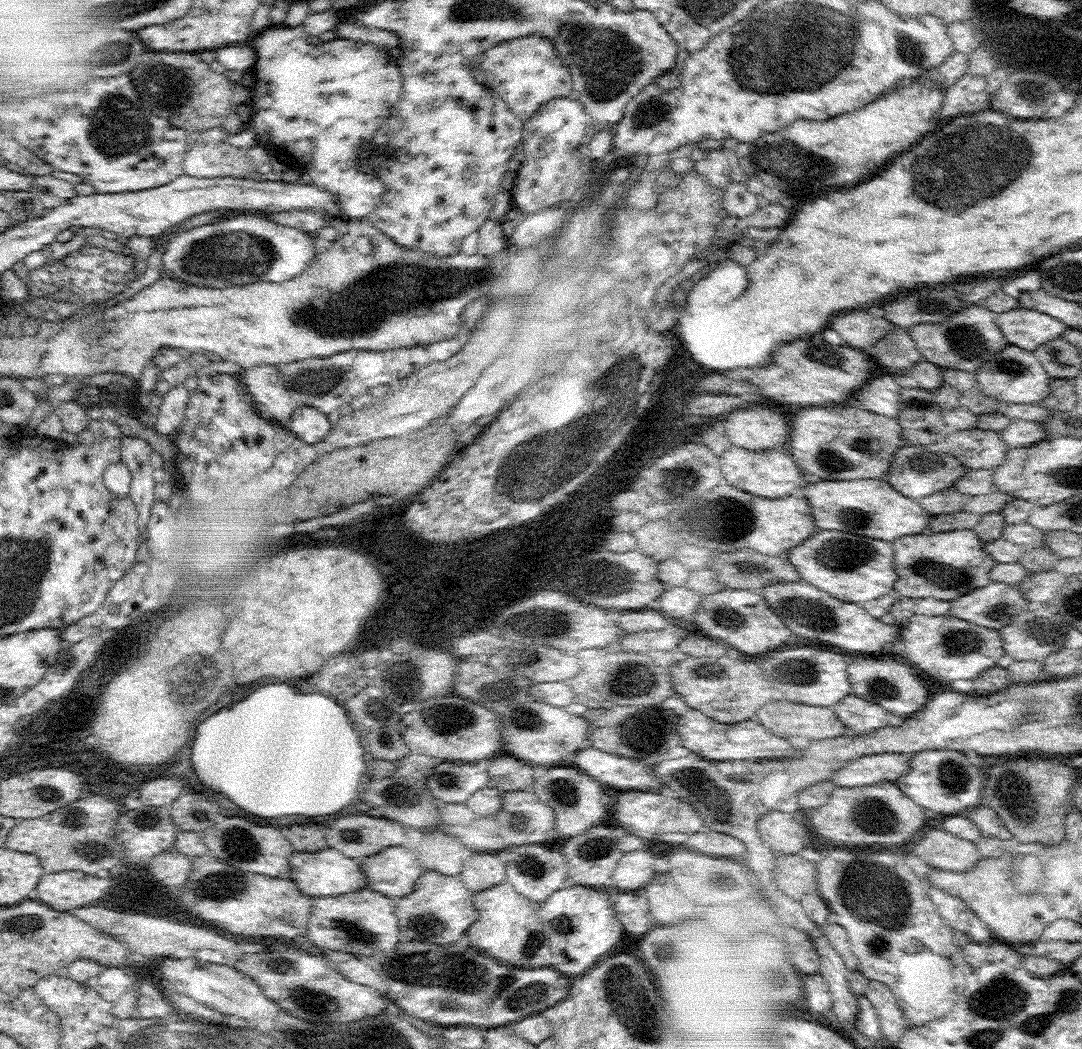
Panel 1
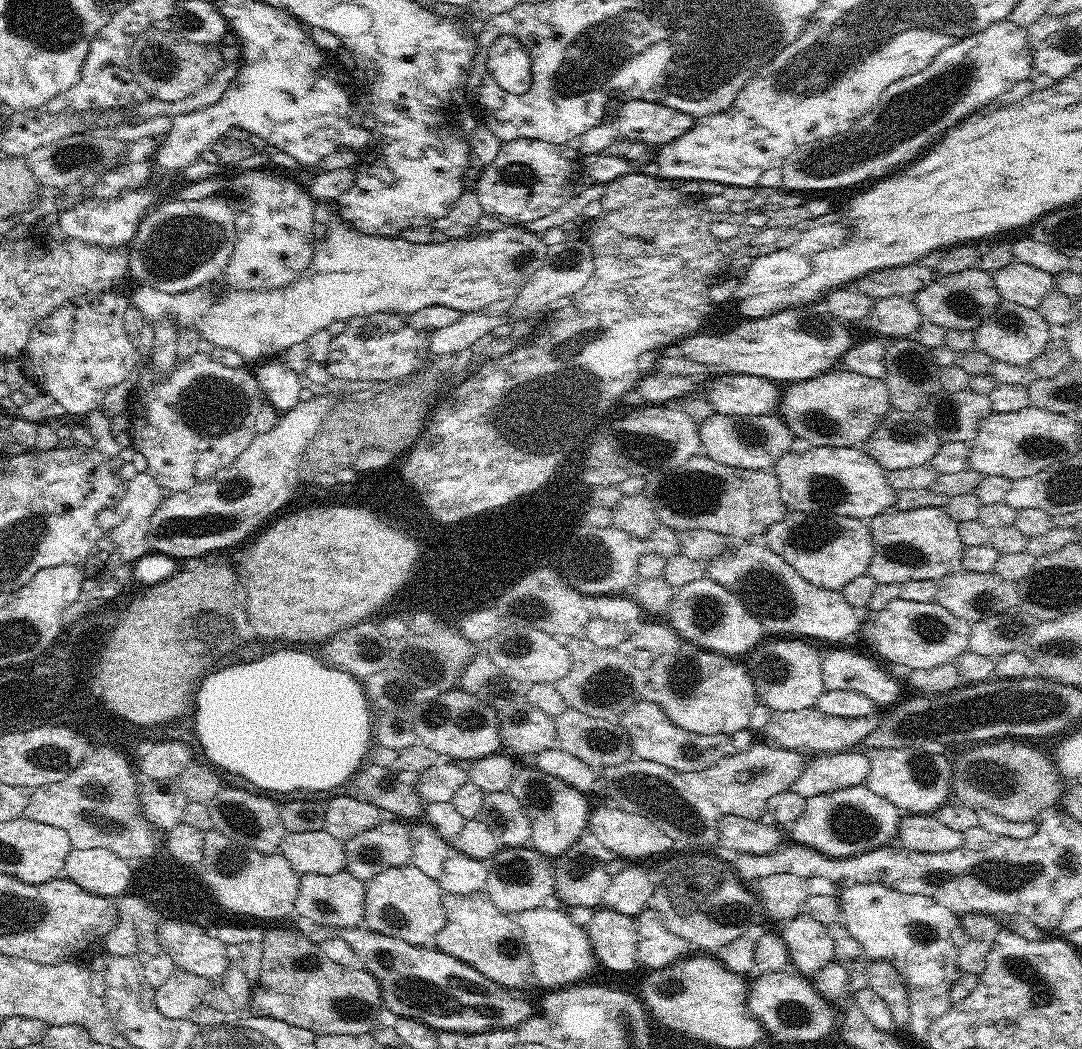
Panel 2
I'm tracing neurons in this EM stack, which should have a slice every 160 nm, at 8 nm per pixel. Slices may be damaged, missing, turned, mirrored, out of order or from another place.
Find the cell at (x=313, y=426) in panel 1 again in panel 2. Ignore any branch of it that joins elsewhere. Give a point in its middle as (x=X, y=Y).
(x=282, y=389)

